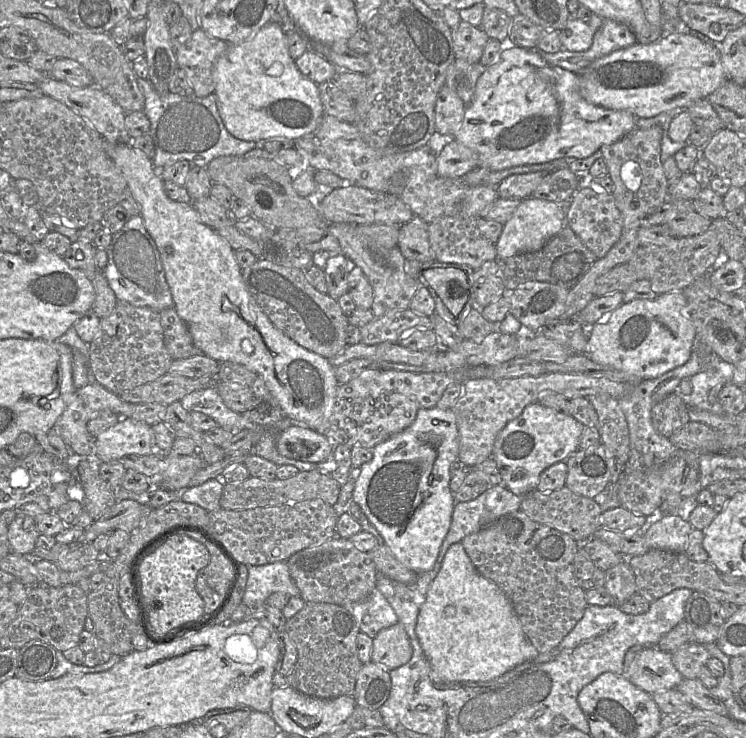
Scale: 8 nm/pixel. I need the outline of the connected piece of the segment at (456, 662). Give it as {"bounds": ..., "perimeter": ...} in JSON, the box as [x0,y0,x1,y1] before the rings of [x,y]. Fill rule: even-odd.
{"bounds":[415,542,539,683],"perimeter":[[[461,542],[446,552],[419,610],[415,632],[432,670],[447,683],[490,681],[539,653],[525,636],[510,599],[477,571]]]}

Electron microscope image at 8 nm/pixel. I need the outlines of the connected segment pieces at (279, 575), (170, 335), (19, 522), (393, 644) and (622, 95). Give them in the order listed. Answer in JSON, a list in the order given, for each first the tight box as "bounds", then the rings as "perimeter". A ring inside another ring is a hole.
[{"bounds":[242,562,299,612],"perimeter":[[[287,562],[248,566],[248,579],[242,603],[254,611],[263,612],[267,597],[274,592],[283,592],[290,596],[299,595]]]},{"bounds":[159,307,204,360],"perimeter":[[[174,307],[159,312],[164,345],[173,360],[204,355],[195,347],[186,323],[178,316]]]},{"bounds":[8,514,40,556],"perimeter":[[[17,514],[8,524],[8,542],[10,552],[29,556],[35,549],[36,540],[40,533],[33,517]]]},{"bounds":[371,622,412,670],"perimeter":[[[400,622],[380,630],[373,638],[371,660],[390,670],[406,664],[412,654],[410,638]]]},{"bounds":[577,32,727,118],"perimeter":[[[667,32],[652,43],[634,43],[588,65],[577,74],[579,90],[588,102],[611,110],[623,110],[637,118],[651,118],[662,112],[705,99],[727,77],[720,47],[691,33]]]}]

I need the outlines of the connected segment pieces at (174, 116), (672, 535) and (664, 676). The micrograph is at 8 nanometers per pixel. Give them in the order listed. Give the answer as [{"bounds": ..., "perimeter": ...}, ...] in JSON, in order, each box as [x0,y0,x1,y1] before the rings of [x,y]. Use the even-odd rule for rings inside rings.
[{"bounds":[137,78,265,175],"perimeter":[[[138,78],[137,84],[145,98],[143,112],[150,121],[148,134],[154,144],[152,162],[157,174],[161,175],[164,167],[181,160],[189,161],[192,166],[206,167],[217,157],[243,156],[253,148],[263,148],[265,141],[240,140],[227,131],[218,112],[214,93],[205,97],[171,92],[161,95],[147,79]]]},{"bounds":[645,513,693,553],"perimeter":[[[665,513],[648,528],[645,537],[650,549],[684,553],[688,536],[693,529],[689,521],[678,515]]]},{"bounds":[625,647,684,695],"perimeter":[[[645,647],[636,655],[625,678],[652,695],[656,691],[676,688],[684,677],[674,666],[671,652]]]}]

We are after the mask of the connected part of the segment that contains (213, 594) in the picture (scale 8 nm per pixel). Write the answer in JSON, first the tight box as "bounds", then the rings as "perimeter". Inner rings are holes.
{"bounds":[195,546,234,612],"perimeter":[[[206,546],[210,553],[210,561],[198,572],[195,585],[196,591],[205,602],[204,612],[209,612],[224,597],[234,574],[234,565],[215,546]]]}

